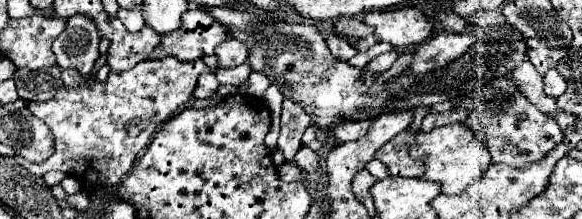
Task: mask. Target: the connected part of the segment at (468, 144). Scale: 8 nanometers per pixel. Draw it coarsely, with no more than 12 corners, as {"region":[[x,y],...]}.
{"region":[[463,123],[417,131],[423,179],[459,195],[483,177],[489,151]]}

